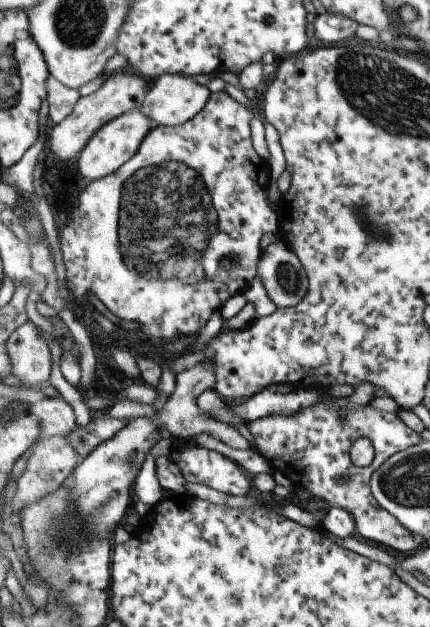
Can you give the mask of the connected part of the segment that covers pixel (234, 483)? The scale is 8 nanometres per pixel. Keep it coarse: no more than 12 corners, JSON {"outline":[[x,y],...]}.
{"outline":[[195,445],[175,456],[189,483],[232,496],[252,475],[217,451]]}

